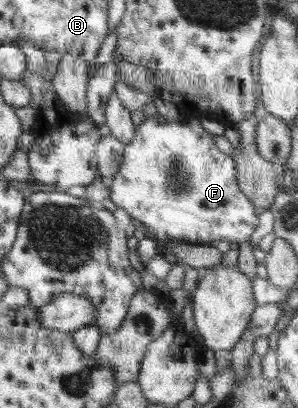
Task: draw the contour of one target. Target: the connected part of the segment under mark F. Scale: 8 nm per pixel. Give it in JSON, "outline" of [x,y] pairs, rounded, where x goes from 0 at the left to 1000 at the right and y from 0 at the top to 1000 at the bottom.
{"outline":[[[527,279],[517,287],[497,287],[473,306],[460,314],[460,331],[440,341],[433,353],[416,355],[416,380],[409,402],[403,404],[399,419],[372,431],[369,439],[359,439],[359,456],[366,461],[369,485],[379,493],[379,500],[413,510],[419,520],[430,520],[440,532],[453,534],[470,554],[483,554],[497,561],[500,571],[547,576],[554,581],[594,583],[628,596],[664,596],[664,598],[708,598],[718,588],[762,588],[782,598],[819,596],[822,591],[842,583],[849,564],[862,556],[862,525],[856,525],[856,510],[849,510],[849,498],[842,490],[795,461],[795,441],[789,441],[789,397],[755,382],[715,348],[715,333],[681,319],[674,309],[671,289],[644,292],[621,299],[617,294],[604,297],[574,297],[550,289],[544,282]]]}

